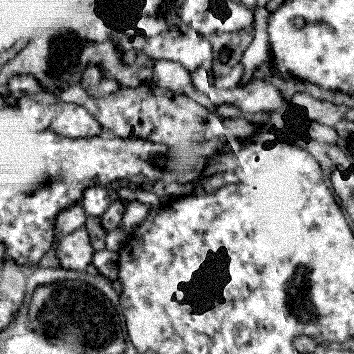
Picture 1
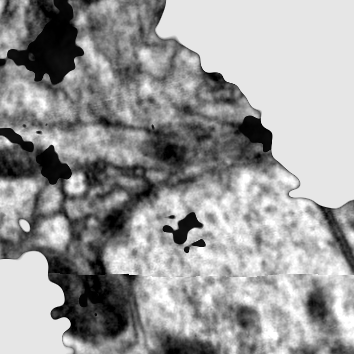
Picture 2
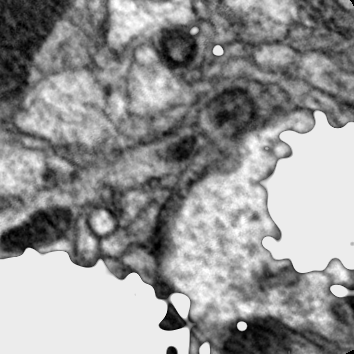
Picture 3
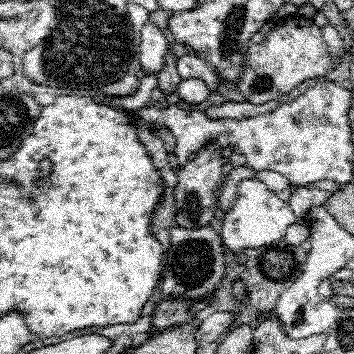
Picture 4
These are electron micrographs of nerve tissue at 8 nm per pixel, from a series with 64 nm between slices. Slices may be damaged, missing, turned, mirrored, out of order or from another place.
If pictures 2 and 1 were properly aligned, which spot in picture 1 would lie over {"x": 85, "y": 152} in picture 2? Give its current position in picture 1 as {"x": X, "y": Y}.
{"x": 106, "y": 167}

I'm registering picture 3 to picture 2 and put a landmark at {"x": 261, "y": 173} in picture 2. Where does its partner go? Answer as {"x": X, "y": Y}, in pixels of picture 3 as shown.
{"x": 263, "y": 128}

